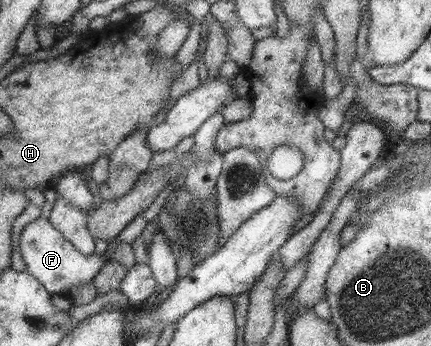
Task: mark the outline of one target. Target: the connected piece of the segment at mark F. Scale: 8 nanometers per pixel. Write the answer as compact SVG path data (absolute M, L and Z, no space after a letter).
M40 216L32 220L30 224L24 226L18 239L18 252L20 258L24 260L24 271L30 276L34 276L40 284L49 292L50 295L57 294L64 296L68 288L82 286L92 280L100 267L109 260L108 252L100 255L95 252L88 256L80 254L72 246L72 243L65 239L56 228L48 222L48 219Z

